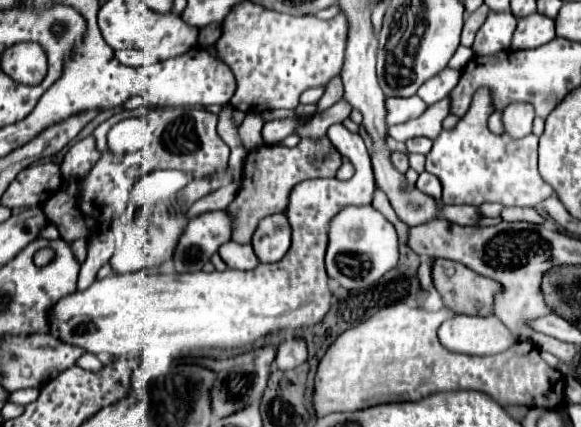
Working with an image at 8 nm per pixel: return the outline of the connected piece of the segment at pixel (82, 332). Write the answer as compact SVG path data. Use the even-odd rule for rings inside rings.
M335 123L327 129L327 137L339 153L352 162L355 173L349 181L339 179L309 179L301 181L293 187L289 195L289 207L285 211L293 241L287 255L277 263L259 263L253 271L235 271L225 269L213 273L145 273L141 279L141 271L125 273L125 275L109 275L101 281L95 281L85 291L75 291L67 295L53 307L53 325L57 327L59 337L65 343L79 345L89 353L107 351L115 357L119 355L141 355L143 351L159 351L167 353L169 359L181 359L191 355L191 349L239 349L253 345L255 341L267 337L269 333L279 331L297 331L301 327L311 327L325 319L331 307L331 291L329 279L325 273L325 249L327 249L327 233L329 223L347 205L371 205L373 193L377 189L373 179L371 157L365 149L361 135L351 133L345 125Z

